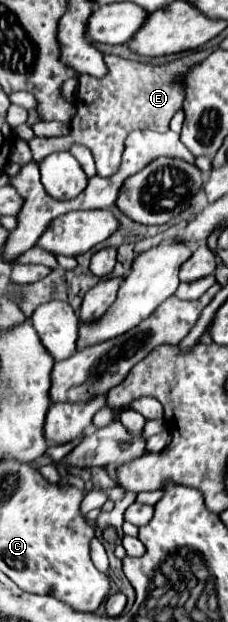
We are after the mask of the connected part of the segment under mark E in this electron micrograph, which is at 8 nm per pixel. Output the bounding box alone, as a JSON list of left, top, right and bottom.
[29,50,209,176]

